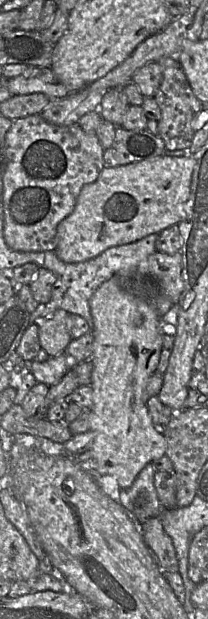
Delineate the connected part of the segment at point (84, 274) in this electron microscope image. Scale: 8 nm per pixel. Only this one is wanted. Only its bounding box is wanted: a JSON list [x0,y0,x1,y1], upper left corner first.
[39,233,158,331]

